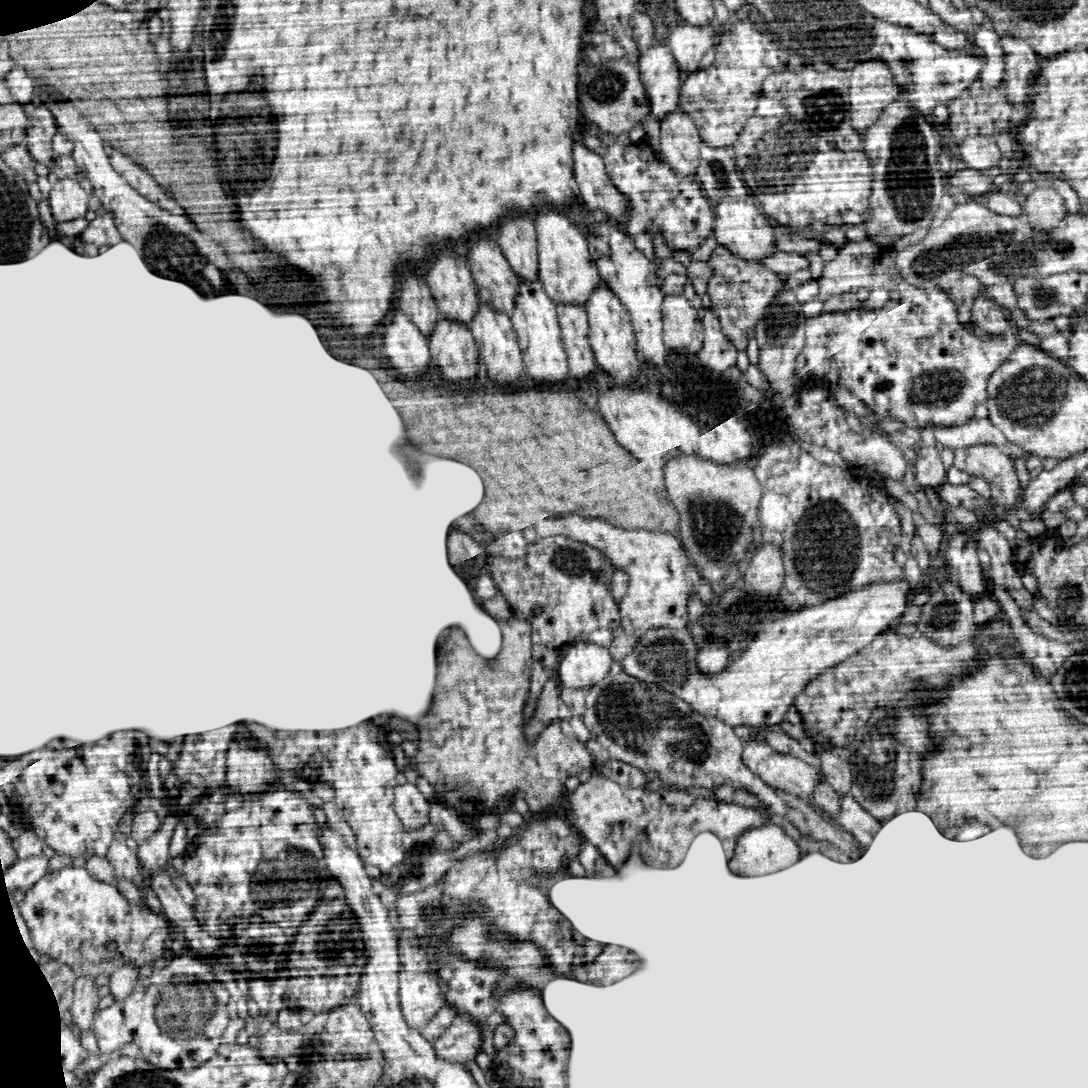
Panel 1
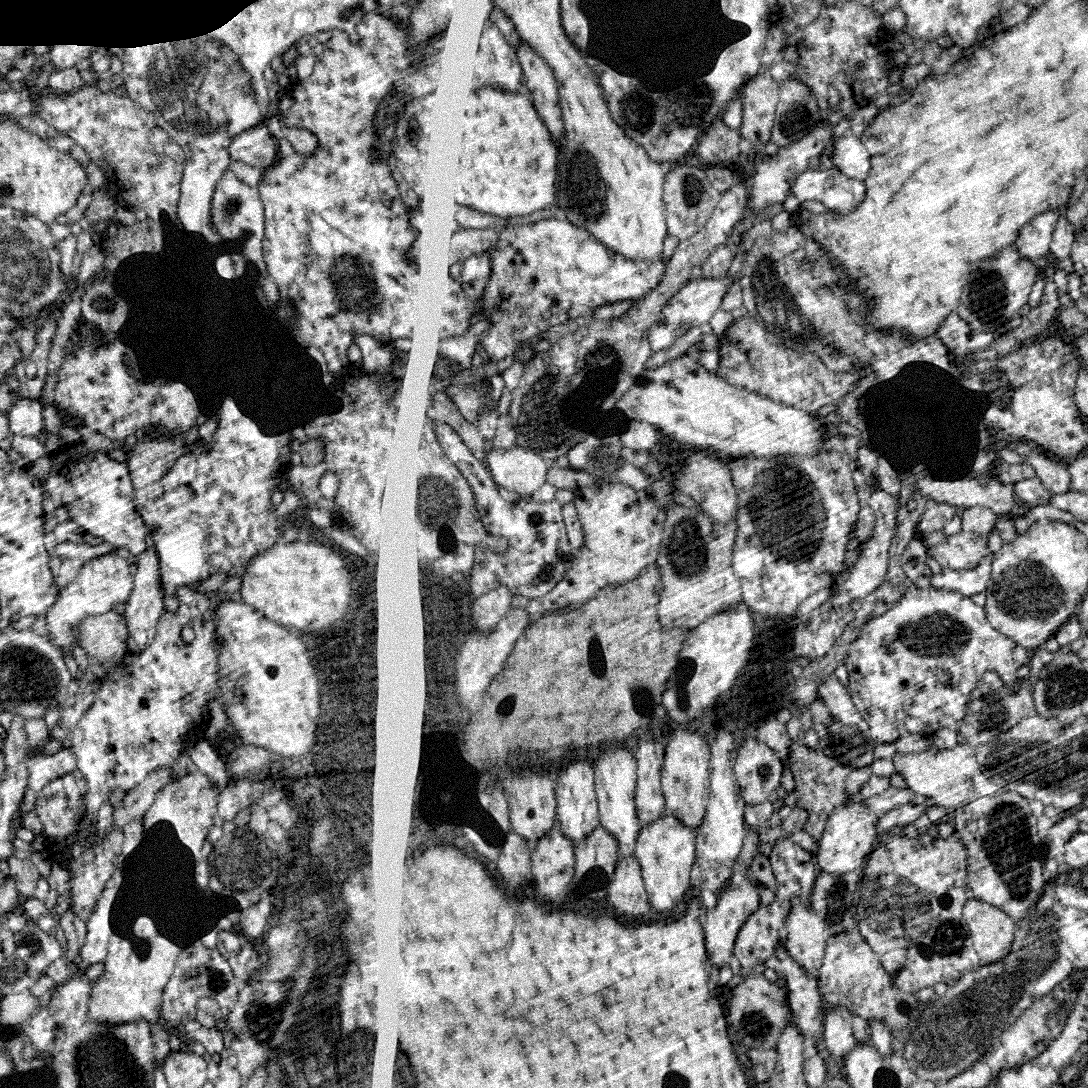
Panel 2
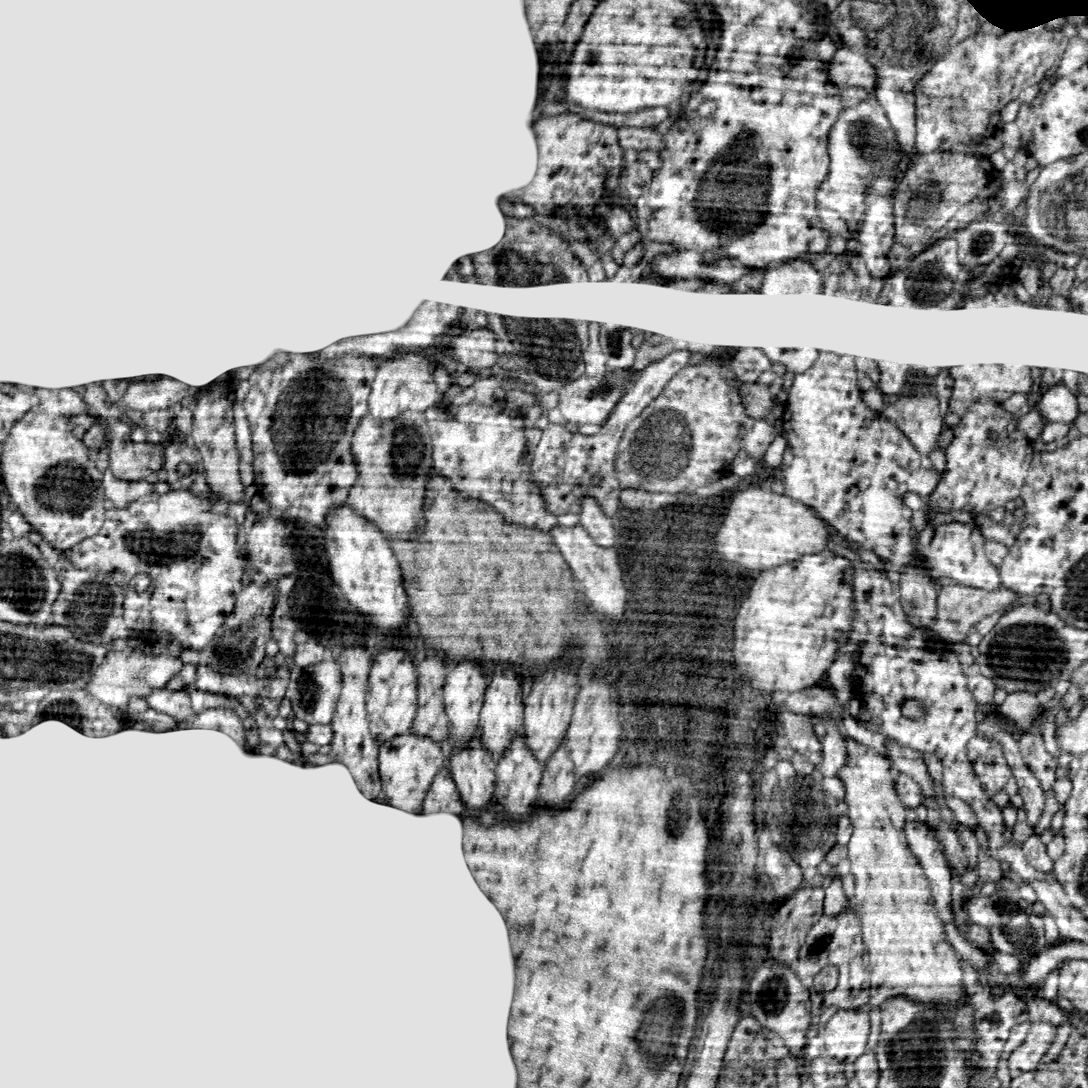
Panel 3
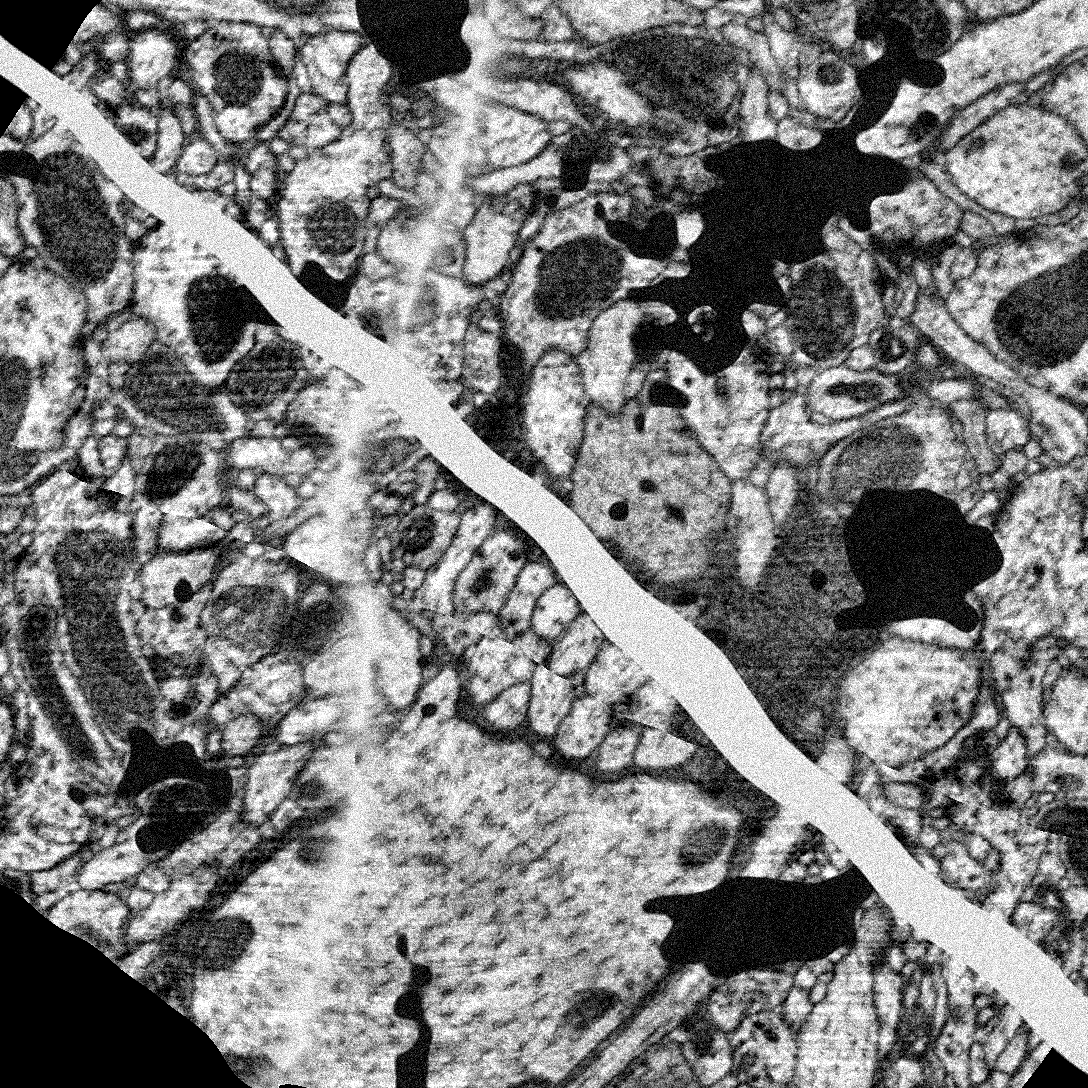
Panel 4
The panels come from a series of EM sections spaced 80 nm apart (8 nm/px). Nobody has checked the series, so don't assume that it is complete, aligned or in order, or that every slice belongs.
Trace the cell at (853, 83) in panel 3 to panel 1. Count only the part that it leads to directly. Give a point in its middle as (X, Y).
(460, 1040)

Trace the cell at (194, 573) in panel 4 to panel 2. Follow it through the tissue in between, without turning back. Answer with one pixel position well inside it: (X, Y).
(991, 930)

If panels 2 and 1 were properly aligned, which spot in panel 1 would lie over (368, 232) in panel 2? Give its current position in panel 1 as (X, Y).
(536, 930)

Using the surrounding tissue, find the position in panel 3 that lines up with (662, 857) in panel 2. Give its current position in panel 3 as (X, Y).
(410, 778)

